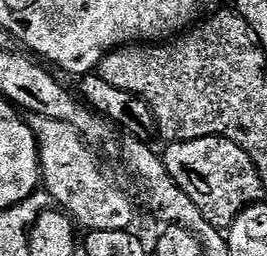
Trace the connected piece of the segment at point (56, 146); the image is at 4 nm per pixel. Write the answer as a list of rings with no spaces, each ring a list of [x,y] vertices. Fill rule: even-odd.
[[[25,114],[24,119],[37,141],[37,158],[41,161],[40,185],[44,193],[78,227],[85,226],[86,231],[129,230],[133,222],[132,200],[101,171],[96,156],[89,151],[90,143],[79,131],[71,124],[63,124],[61,120],[51,120],[47,116]]]

